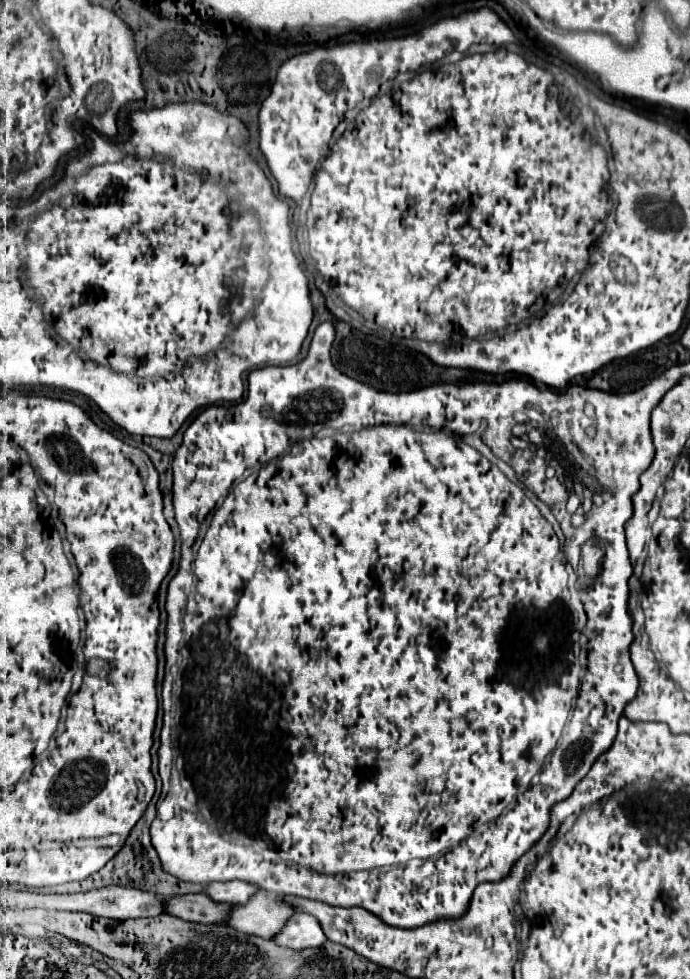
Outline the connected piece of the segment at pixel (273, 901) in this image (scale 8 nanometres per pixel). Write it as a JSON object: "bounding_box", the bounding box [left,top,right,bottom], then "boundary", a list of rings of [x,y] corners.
{"bounding_box":[226,890,296,938],"boundary":[[[260,890],[248,904],[236,906],[234,912],[230,912],[226,924],[244,934],[272,938],[286,926],[286,920],[290,920],[294,912],[296,910],[288,902],[284,902],[282,896]]]}

